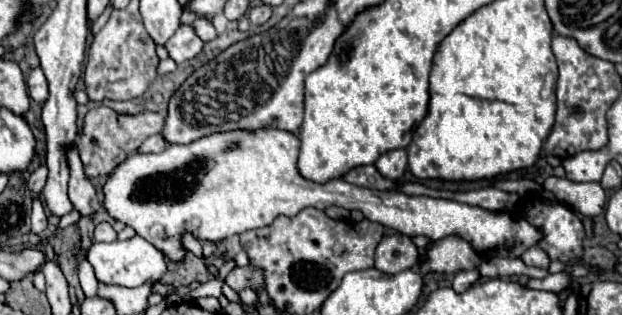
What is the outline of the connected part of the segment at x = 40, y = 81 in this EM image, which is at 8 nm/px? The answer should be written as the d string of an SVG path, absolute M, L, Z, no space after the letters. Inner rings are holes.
M36 67L30 75L28 75L28 93L30 93L30 97L34 99L34 101L38 101L38 103L44 103L46 101L46 97L48 97L48 81L46 81L46 77L44 77L44 73L42 73L42 69L40 67Z

